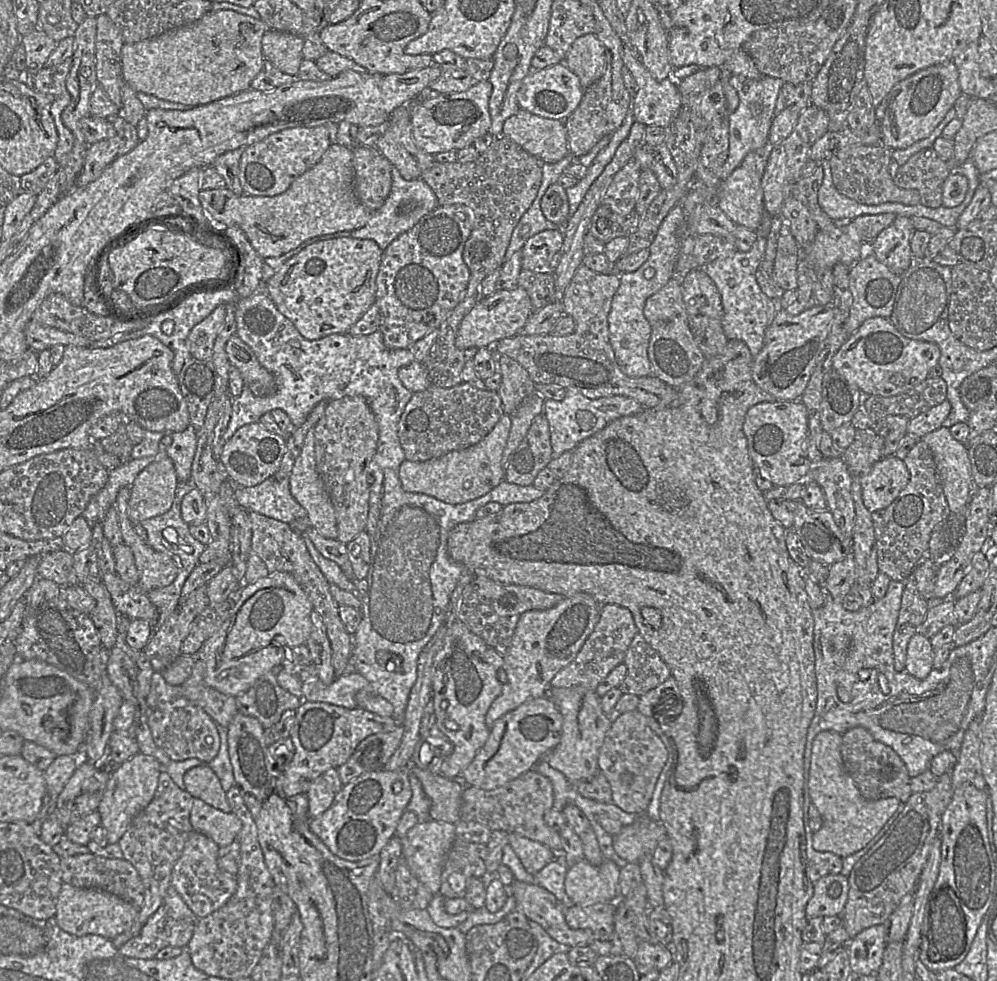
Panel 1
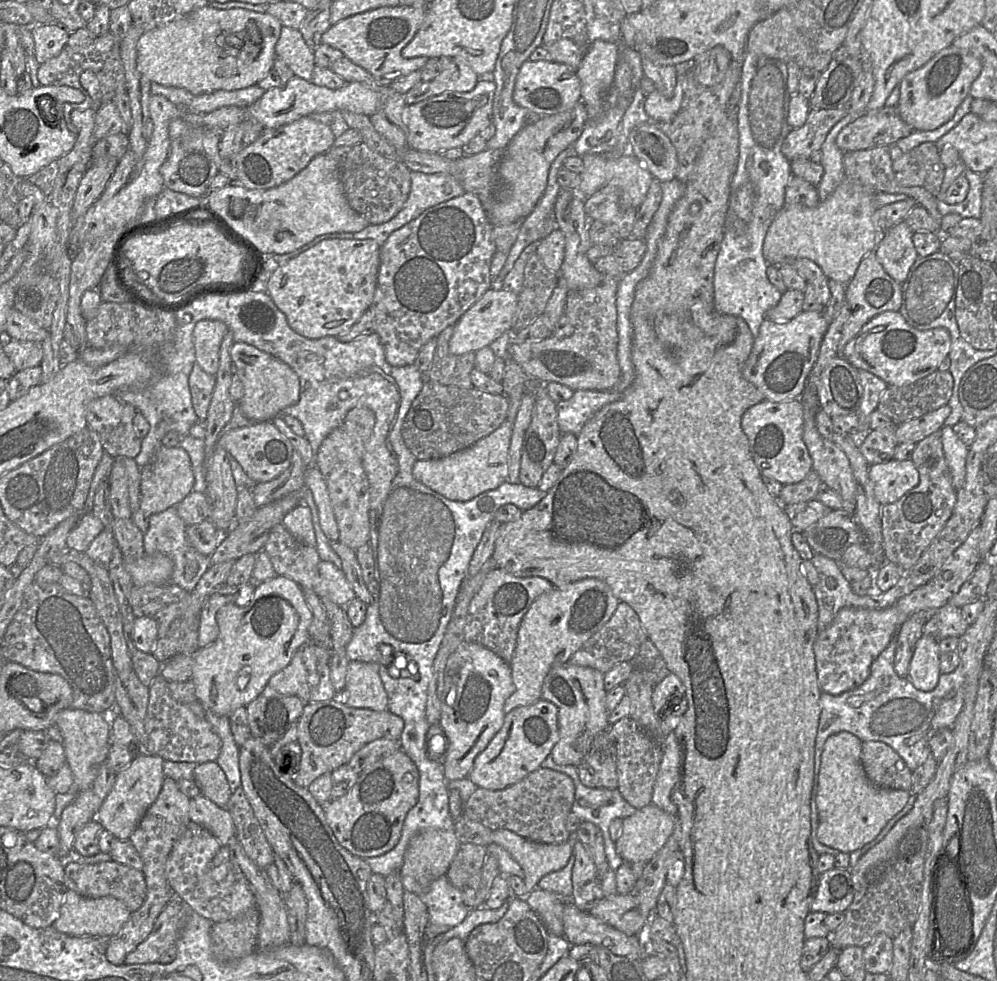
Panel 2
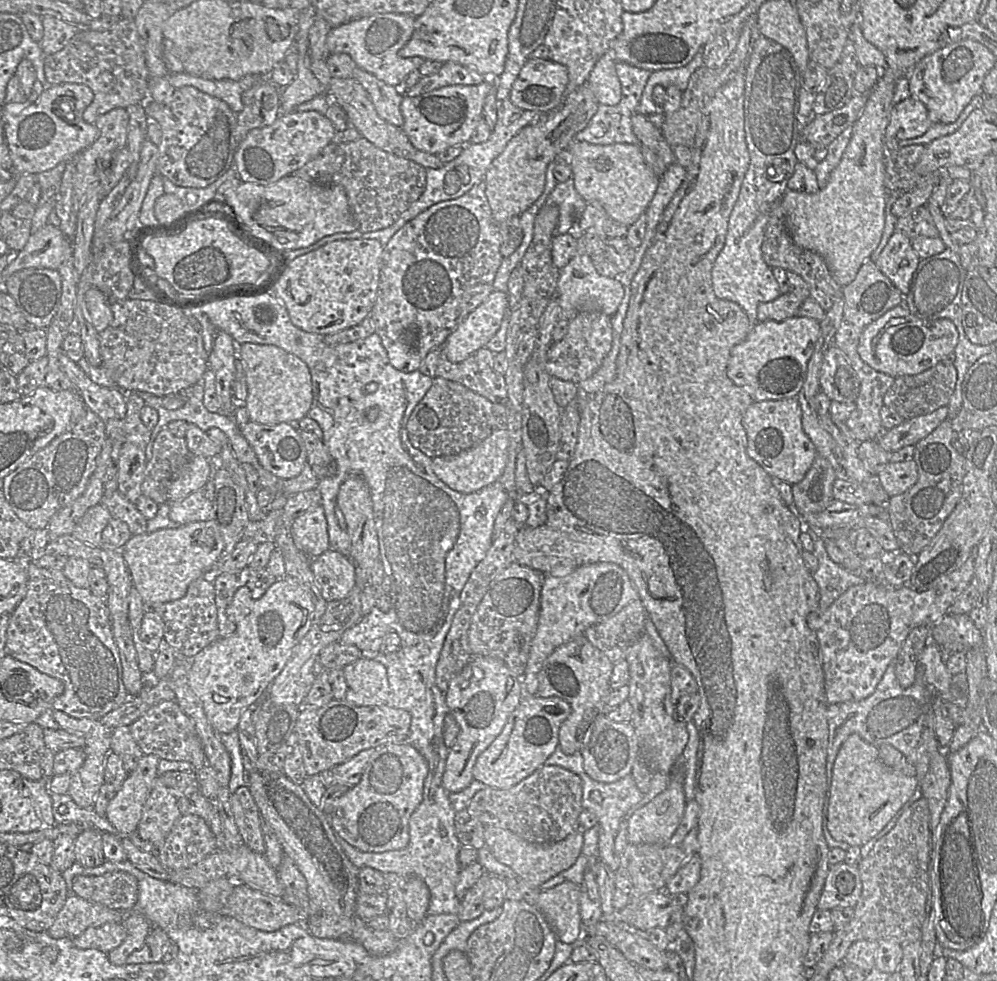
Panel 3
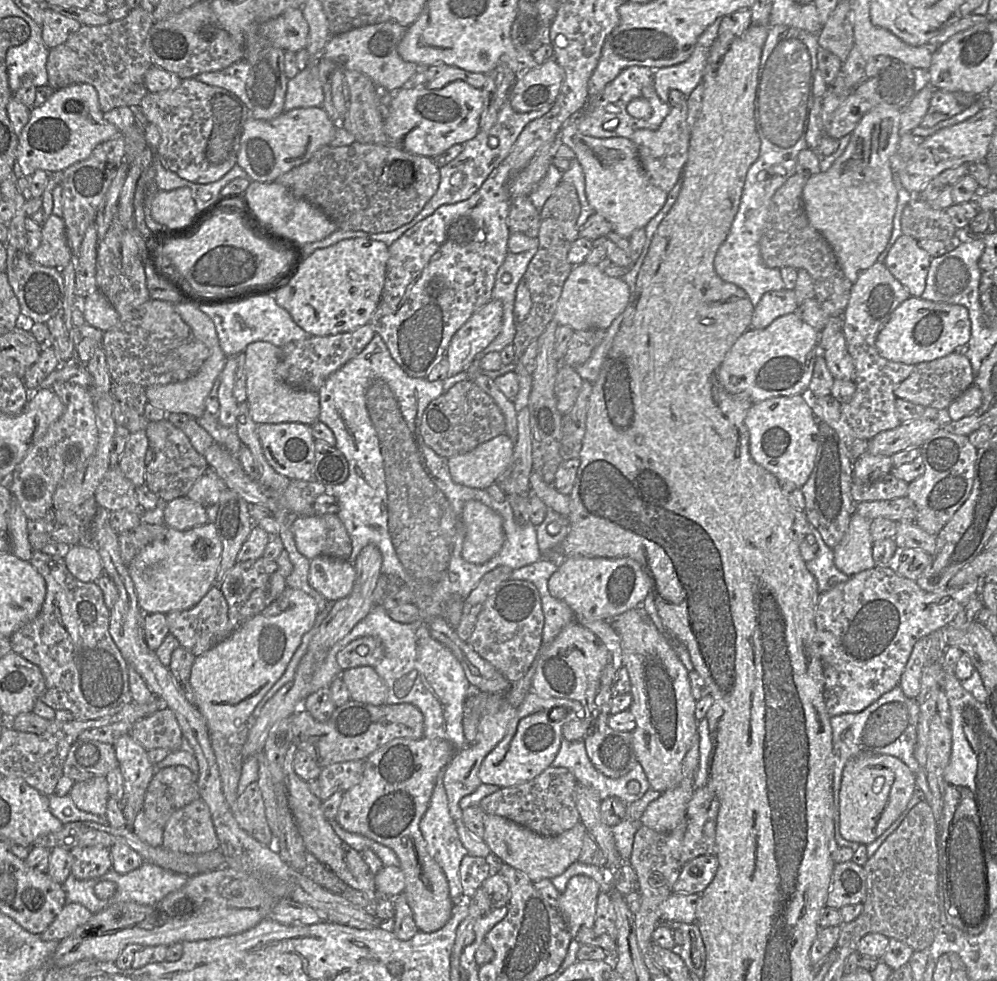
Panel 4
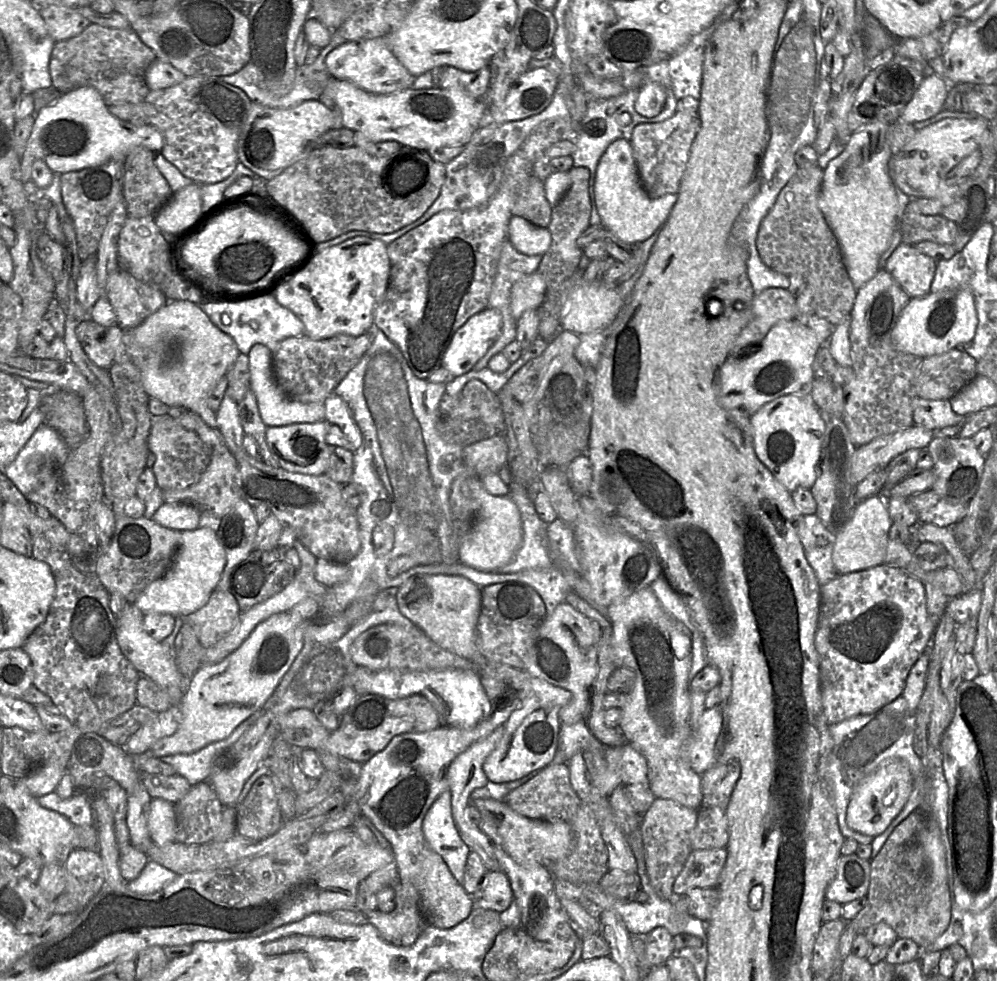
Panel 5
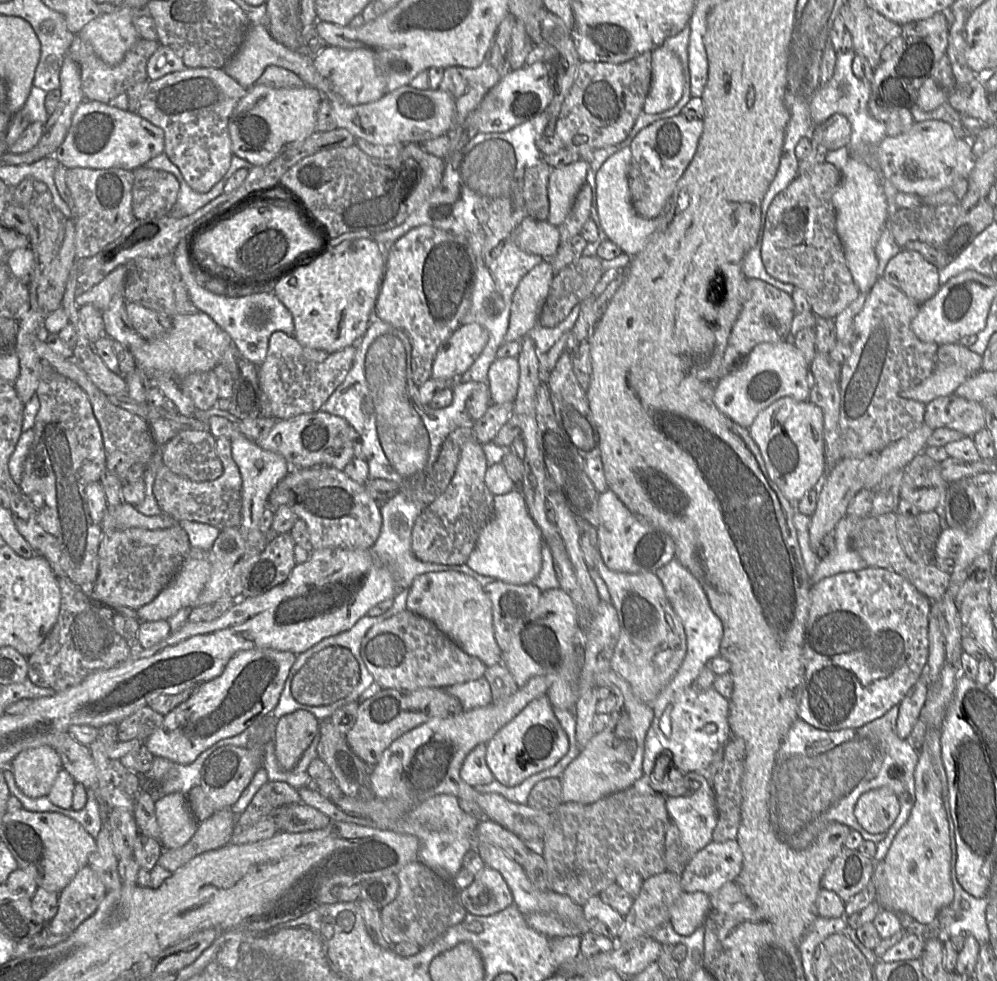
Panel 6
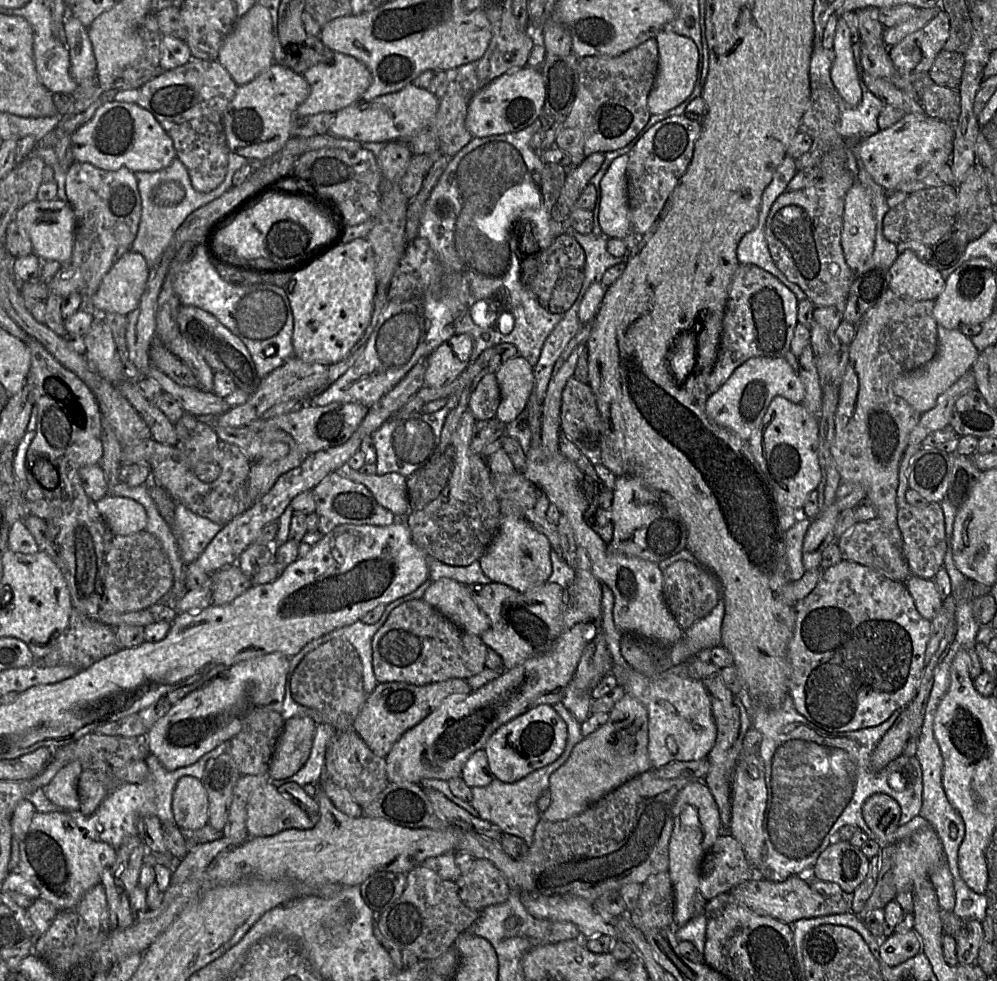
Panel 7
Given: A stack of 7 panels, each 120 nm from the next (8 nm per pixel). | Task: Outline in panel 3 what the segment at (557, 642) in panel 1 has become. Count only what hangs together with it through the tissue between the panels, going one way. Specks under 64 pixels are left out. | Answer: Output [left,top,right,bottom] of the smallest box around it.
[521,563,638,698]

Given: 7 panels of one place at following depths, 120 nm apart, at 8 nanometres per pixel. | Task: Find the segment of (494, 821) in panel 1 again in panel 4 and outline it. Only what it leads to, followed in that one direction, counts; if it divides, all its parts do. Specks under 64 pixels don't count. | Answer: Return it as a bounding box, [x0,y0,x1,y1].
[479,766,580,836]

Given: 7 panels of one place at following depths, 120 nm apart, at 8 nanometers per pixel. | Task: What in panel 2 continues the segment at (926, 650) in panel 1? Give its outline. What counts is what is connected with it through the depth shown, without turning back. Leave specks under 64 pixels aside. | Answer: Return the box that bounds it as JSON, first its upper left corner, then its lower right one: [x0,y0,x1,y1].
[908,635,942,691]

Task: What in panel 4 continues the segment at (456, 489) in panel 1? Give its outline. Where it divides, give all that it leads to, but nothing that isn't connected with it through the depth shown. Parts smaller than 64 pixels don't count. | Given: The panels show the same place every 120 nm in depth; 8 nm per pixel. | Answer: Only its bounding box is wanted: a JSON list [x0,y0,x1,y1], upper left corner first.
[448,433,514,489]

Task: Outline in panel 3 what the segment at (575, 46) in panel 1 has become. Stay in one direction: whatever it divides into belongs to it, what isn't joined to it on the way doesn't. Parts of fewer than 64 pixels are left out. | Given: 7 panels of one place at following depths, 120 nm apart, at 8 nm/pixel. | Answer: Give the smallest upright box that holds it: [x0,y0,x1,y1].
[586,51,621,105]

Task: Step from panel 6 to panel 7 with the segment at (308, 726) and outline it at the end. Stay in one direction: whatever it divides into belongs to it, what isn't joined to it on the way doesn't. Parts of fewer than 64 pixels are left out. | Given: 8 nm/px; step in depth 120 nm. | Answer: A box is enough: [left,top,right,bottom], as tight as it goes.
[268,716,317,780]

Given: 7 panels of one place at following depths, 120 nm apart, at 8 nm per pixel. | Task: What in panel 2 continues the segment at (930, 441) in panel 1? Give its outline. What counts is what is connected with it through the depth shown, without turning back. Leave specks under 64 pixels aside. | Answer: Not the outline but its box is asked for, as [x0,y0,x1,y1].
[940,426,969,491]

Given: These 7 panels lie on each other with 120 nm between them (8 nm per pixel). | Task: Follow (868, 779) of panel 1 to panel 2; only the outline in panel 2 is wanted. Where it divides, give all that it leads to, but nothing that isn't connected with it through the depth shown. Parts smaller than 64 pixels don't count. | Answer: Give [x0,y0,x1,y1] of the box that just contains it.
[861,742,912,791]

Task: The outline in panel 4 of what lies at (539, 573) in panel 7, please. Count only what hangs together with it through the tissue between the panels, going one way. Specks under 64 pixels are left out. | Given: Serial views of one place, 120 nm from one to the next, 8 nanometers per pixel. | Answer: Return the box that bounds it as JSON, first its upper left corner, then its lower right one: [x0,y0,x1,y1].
[461,500,505,563]

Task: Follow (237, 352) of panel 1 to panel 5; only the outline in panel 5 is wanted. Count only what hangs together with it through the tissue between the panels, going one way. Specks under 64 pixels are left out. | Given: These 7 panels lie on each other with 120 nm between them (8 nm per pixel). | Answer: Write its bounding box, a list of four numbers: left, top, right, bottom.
[248,344,325,427]

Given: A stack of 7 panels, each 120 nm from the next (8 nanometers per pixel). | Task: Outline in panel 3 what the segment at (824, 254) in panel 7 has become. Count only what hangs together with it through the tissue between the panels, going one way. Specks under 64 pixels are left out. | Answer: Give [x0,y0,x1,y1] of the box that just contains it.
[762,199,844,311]

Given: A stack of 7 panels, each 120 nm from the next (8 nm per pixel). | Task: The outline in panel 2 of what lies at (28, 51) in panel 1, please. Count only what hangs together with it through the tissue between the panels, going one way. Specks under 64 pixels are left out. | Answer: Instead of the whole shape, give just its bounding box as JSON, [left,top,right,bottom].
[30,23,70,64]

